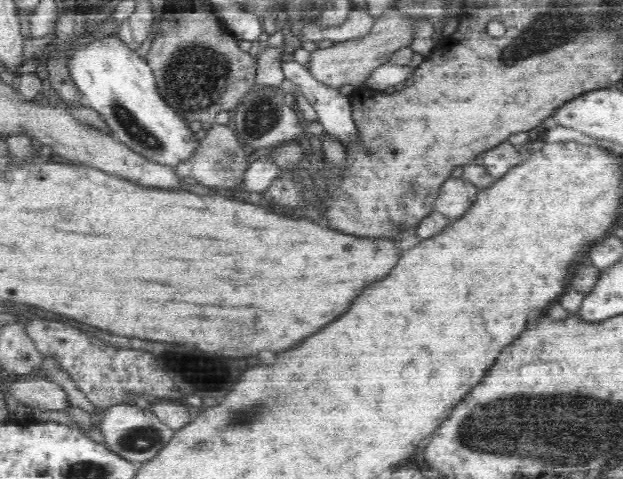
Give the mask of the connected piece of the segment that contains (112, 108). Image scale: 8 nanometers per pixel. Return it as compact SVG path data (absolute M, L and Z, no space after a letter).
M110 34L80 46L67 56L67 69L79 92L81 102L96 110L114 137L149 161L175 168L188 162L200 150L189 123L159 93L146 59L120 42L118 34Z

